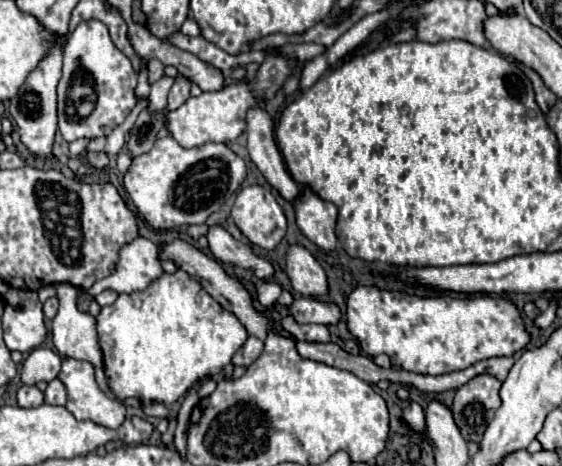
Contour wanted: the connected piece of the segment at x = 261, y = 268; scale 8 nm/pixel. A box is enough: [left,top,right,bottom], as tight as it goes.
[206,226,274,280]

